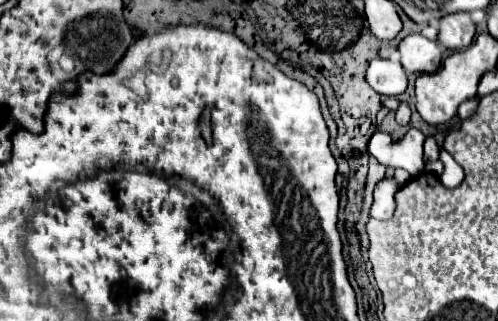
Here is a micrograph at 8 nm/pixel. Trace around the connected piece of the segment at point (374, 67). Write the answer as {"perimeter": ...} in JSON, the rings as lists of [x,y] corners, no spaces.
{"perimeter":[[[372,60],[366,70],[366,82],[370,88],[384,96],[400,96],[406,92],[408,78],[400,62],[392,60]]]}

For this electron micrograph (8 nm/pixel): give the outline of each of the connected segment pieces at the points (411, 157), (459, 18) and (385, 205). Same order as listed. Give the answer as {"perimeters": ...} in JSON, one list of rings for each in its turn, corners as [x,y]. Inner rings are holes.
{"perimeters":[[[[410,128],[402,140],[396,144],[388,146],[388,134],[376,132],[370,138],[368,152],[384,166],[390,168],[404,168],[412,176],[422,172],[424,168],[424,158],[422,158],[422,144],[424,144],[424,134],[418,132],[416,128]]],[[[448,14],[440,20],[438,42],[448,50],[464,50],[472,44],[474,32],[476,28],[470,20],[470,14]]],[[[384,178],[378,182],[374,190],[374,204],[372,204],[372,218],[376,220],[388,220],[394,214],[394,194],[396,194],[396,180],[394,178]]]]}

